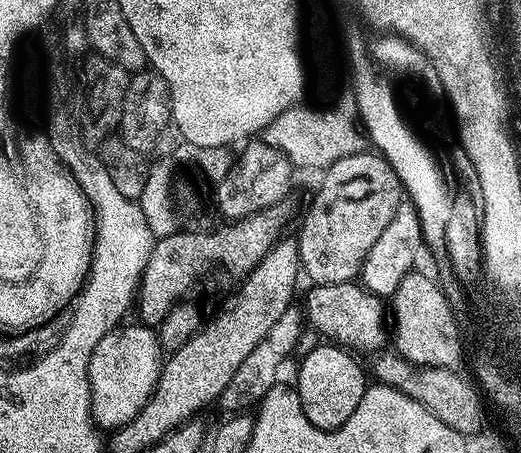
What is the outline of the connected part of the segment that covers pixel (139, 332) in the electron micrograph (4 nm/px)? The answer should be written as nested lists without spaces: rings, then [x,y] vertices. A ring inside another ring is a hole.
[[[148,325],[124,326],[113,326],[106,337],[98,341],[90,357],[88,380],[92,394],[92,417],[101,429],[125,427],[140,412],[142,405],[146,405],[160,376],[162,348],[157,332]]]

